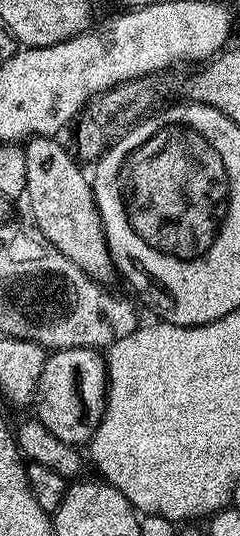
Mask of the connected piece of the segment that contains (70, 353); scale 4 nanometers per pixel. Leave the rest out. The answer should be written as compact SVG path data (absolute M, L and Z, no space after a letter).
M74 347L73 349L61 349L48 354L45 361L45 369L41 369L41 381L37 381L35 398L33 400L34 414L41 425L45 425L54 437L61 441L74 445L90 444L95 435L97 425L103 416L103 410L107 404L107 360L96 348Z

